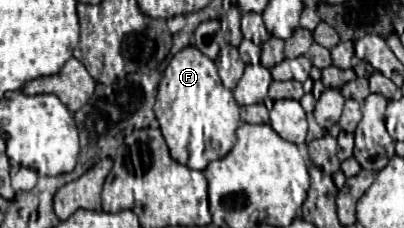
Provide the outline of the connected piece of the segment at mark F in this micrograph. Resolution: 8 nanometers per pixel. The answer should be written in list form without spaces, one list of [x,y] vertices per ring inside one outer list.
[[[192,45],[170,59],[158,85],[154,112],[170,155],[186,167],[202,171],[210,161],[222,159],[236,143],[240,105],[234,101],[232,91],[222,85],[214,61]]]

